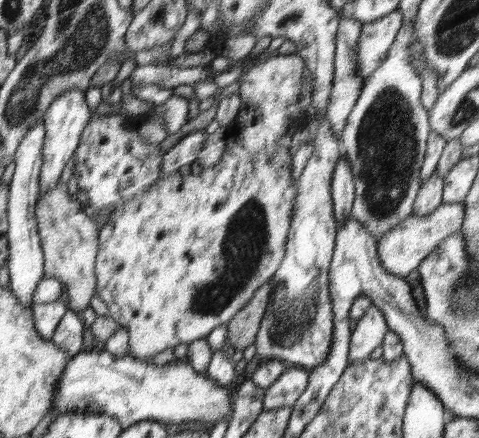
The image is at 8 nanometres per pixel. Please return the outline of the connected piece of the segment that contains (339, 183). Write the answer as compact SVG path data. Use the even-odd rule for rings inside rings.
M343 152L337 161L334 174L332 174L330 192L333 200L333 213L339 225L352 216L351 208L355 197L355 186L350 166Z

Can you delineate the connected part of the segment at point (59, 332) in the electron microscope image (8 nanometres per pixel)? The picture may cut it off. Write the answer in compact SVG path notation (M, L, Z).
M67 310L51 336L51 340L67 352L68 356L73 357L91 343L88 334L89 331L81 315Z

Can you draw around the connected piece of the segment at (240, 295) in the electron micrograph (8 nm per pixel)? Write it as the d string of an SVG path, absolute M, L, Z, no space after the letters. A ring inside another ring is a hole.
M299 53L291 55L276 55L265 61L249 64L248 57L243 58L243 63L234 63L235 67L243 66L242 76L238 79L240 84L239 97L241 104L244 104L252 114L256 126L248 126L240 130L240 138L234 138L234 142L227 142L225 152L219 162L212 168L206 168L194 176L181 176L179 172L168 174L160 181L156 181L152 187L143 194L133 198L120 208L116 208L110 213L108 222L100 231L99 258L96 263L96 276L99 278L98 298L103 300L108 307L108 316L113 318L119 326L126 328L130 333L129 355L140 361L152 360L152 357L167 348L175 348L184 342L191 343L198 339L204 339L214 328L225 325L241 308L244 308L252 295L264 284L270 282L274 273L280 268L280 263L285 255L286 238L292 222L292 209L294 208L297 195L297 182L292 182L292 162L289 156L289 143L293 134L290 132L294 121L303 118L304 114L298 104L300 98L300 88L304 84L302 74L306 63Z

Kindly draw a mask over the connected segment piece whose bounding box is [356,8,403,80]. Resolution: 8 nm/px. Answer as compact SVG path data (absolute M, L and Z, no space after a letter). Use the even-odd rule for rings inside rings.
M398 8L372 22L364 22L357 44L357 75L362 80L376 70L387 56L403 23L403 14Z

